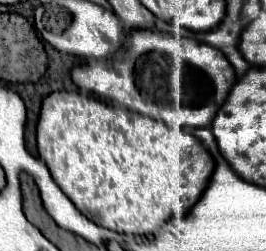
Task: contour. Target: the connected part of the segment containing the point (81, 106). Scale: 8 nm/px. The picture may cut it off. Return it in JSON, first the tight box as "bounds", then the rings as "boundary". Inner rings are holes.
{"bounds":[37,91,215,235],"boundary":[[[55,91],[43,99],[37,121],[37,151],[55,183],[85,217],[111,231],[137,235],[153,233],[165,221],[183,217],[199,201],[215,167],[213,157],[191,133],[77,91]]]}

